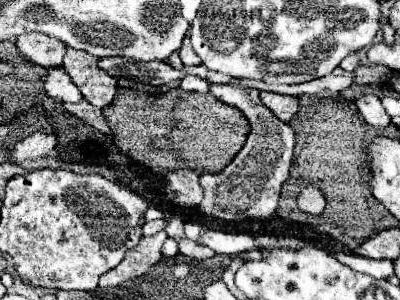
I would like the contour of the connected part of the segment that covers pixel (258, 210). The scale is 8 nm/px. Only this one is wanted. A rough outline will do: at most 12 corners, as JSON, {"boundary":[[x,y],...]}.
{"boundary":[[209,85],[251,123],[223,171],[199,177],[199,211],[275,217],[295,131],[257,89]]}

